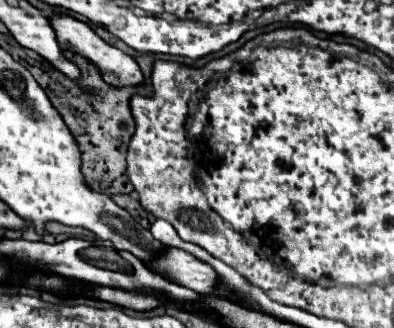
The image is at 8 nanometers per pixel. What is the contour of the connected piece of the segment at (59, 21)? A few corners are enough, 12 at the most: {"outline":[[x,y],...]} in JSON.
{"outline":[[70,16],[50,20],[58,44],[112,72],[108,84],[140,86],[138,62]]}

